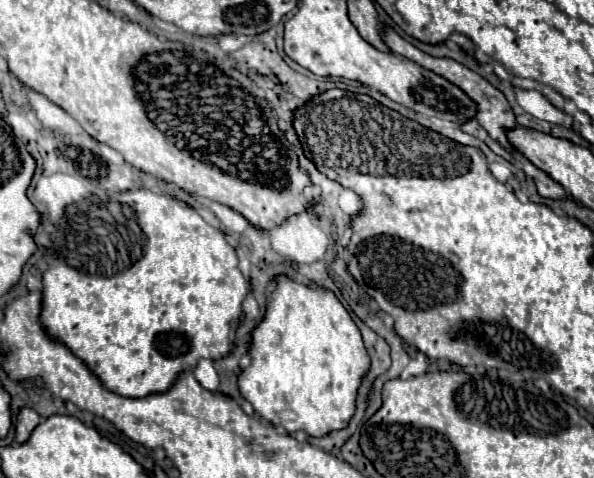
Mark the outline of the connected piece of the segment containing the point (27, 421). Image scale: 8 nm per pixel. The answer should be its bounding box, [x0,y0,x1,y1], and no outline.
[16,408,40,444]

